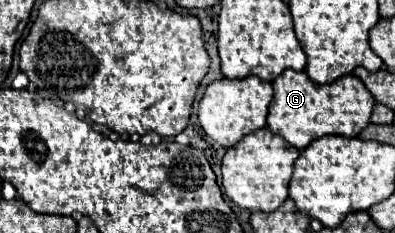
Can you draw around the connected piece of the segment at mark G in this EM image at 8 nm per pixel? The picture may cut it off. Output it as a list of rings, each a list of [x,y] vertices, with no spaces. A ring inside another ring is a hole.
[[[284,70],[274,82],[274,100],[268,112],[268,128],[282,136],[286,142],[304,150],[312,140],[338,134],[354,138],[370,124],[370,112],[376,100],[370,96],[368,88],[354,74],[346,74],[332,84],[316,84],[304,72]]]

